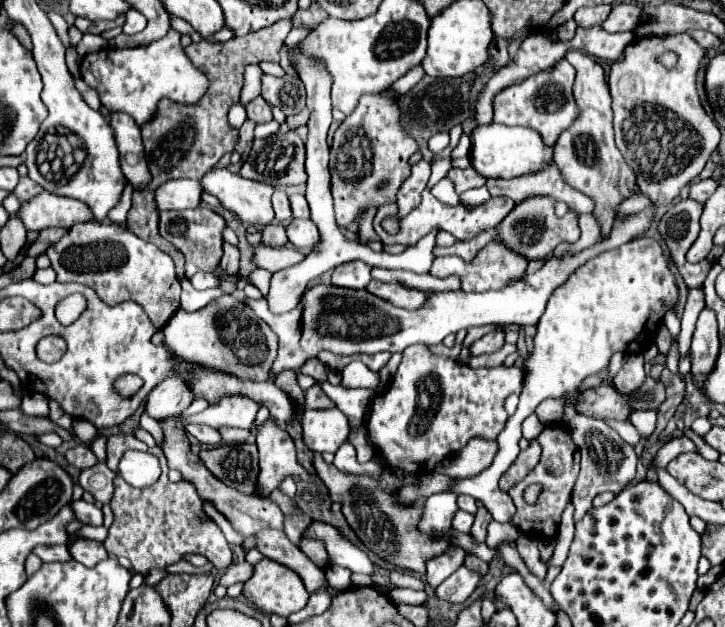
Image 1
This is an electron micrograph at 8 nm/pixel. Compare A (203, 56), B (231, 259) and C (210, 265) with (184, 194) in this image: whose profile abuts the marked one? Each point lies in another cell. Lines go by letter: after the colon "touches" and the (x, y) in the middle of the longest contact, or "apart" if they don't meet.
A: touches (166, 181)
B: apart
C: touches (183, 209)

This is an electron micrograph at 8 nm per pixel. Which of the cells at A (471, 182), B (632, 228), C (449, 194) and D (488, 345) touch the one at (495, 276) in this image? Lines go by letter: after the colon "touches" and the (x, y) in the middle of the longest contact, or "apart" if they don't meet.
A: apart
B: touches (492, 289)
C: apart
D: apart

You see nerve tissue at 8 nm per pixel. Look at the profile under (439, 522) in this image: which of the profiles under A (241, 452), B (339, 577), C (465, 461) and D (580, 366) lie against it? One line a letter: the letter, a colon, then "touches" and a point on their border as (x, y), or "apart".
A: apart
B: apart
C: apart
D: touches (441, 492)

